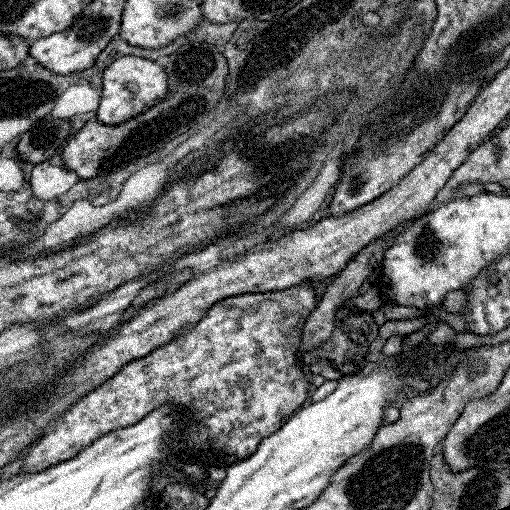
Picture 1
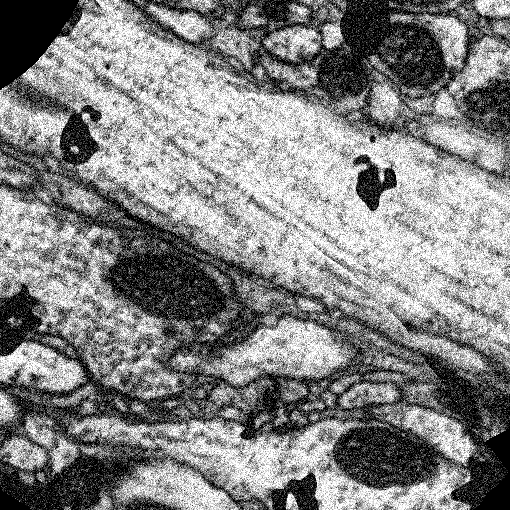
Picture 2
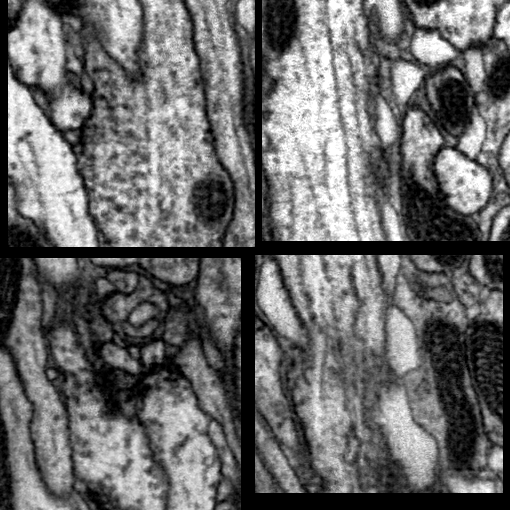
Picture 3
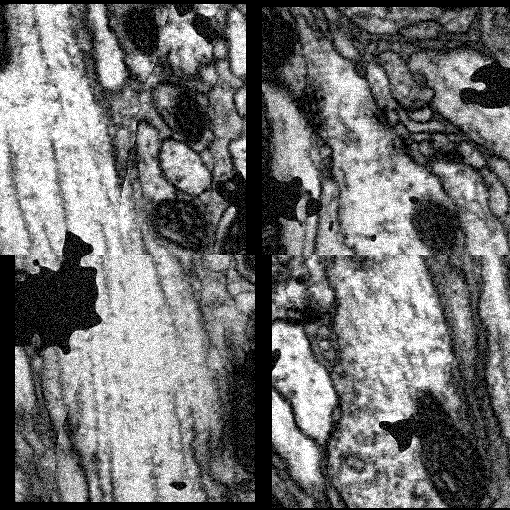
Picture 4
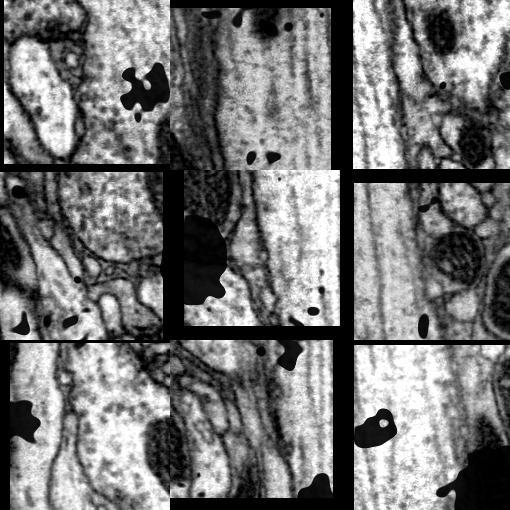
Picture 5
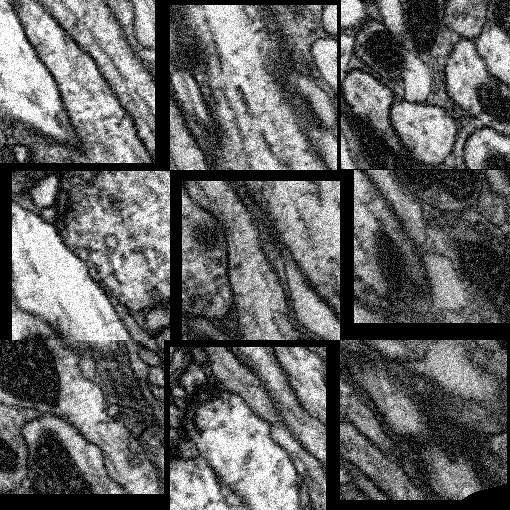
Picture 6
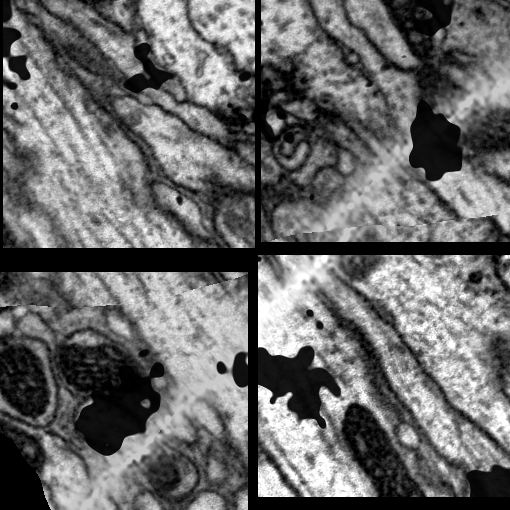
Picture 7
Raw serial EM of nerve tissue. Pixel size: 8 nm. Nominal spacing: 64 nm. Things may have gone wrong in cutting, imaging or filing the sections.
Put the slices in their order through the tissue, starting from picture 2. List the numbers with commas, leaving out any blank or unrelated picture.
2, 5, 4, 7, 3, 6, 1

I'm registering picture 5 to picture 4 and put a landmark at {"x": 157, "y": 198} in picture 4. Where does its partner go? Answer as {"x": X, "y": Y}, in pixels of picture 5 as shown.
{"x": 433, "y": 231}

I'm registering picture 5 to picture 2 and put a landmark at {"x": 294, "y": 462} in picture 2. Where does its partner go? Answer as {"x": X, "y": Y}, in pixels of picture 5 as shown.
{"x": 121, "y": 388}

